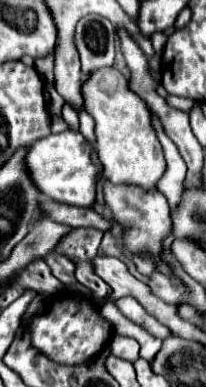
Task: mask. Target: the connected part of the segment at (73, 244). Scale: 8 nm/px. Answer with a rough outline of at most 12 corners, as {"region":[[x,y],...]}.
{"region":[[72,228],[52,250],[76,266],[76,280],[94,298],[110,286],[96,276],[92,260],[104,232]]}

